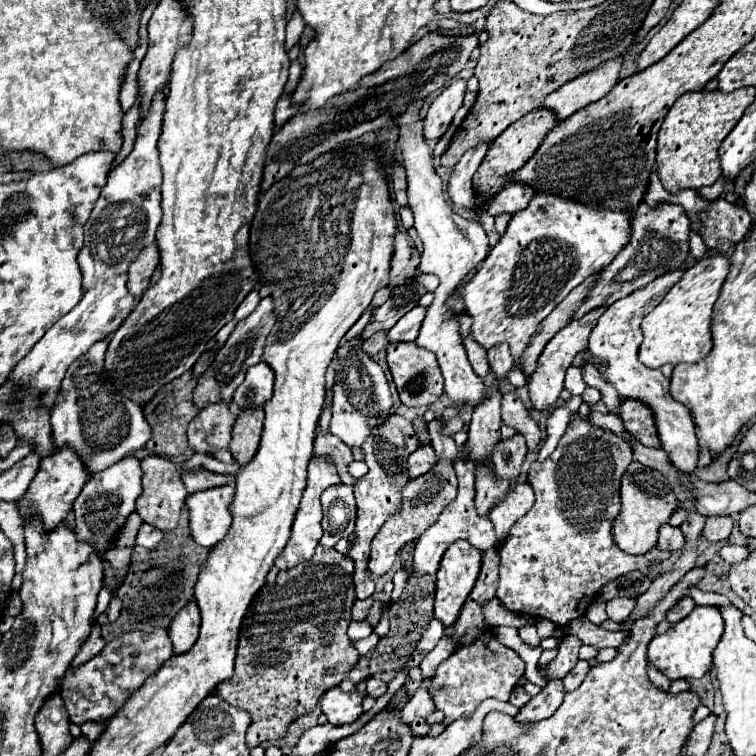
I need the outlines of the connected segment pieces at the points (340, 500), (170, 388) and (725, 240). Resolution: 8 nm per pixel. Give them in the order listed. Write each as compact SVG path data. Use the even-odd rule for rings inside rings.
M337 484L321 494L321 506L323 506L323 536L321 546L333 548L337 540L349 538L349 534L355 528L355 498L353 498L353 486L349 484Z
M193 370L183 372L181 378L165 384L147 404L143 404L143 416L151 426L151 438L145 448L157 456L181 456L187 450L187 424L197 416L199 408L193 404L193 388L197 386L199 376L193 376Z
M723 198L713 202L713 206L701 214L701 222L701 238L707 248L715 248L717 252L727 252L751 230L749 212Z

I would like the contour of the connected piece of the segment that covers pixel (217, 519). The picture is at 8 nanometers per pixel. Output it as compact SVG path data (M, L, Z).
M219 486L189 494L187 506L191 536L203 548L211 548L225 538L225 532L231 524L231 516L227 510L231 498L233 486Z

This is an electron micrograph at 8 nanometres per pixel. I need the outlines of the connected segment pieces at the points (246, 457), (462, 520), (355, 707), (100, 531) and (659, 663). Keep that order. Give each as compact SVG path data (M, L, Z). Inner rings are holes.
M263 408L239 412L233 424L233 440L229 446L237 464L245 466L253 458L259 446L261 428L263 428Z
M456 461L454 463L454 469L457 480L459 480L457 498L441 512L441 516L437 518L437 522L415 542L415 548L413 548L413 576L415 578L433 576L437 572L437 568L439 568L439 562L441 562L443 552L449 548L451 542L455 542L459 538L467 540L471 546L479 548L481 552L485 552L487 548L491 548L495 544L495 532L493 532L491 520L489 518L481 518L475 512L475 506L473 506L476 466L471 462Z
M331 688L321 698L319 704L321 704L321 710L327 716L329 724L341 726L341 724L355 722L363 714L361 700L363 700L363 696L357 690L341 692L339 688Z
M127 456L119 462L115 462L113 466L105 468L103 472L91 476L87 480L87 484L83 486L81 494L77 496L75 504L73 504L73 512L75 512L75 534L79 542L89 544L95 554L101 558L103 562L103 570L105 570L105 578L103 578L103 588L99 592L99 600L97 600L97 610L95 610L95 618L105 612L107 604L111 602L117 586L119 586L119 578L115 576L113 566L105 560L105 552L113 546L113 542L117 540L121 526L125 524L125 518L129 518L129 514L135 510L135 500L141 494L141 468L139 468L139 460L135 456Z
M695 606L689 616L673 624L665 634L655 636L649 642L647 658L653 662L669 680L677 678L701 678L711 668L711 652L723 636L723 620L719 606Z

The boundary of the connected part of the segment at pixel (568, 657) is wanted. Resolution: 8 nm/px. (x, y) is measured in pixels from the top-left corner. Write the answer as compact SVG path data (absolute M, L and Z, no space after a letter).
M565 636L559 644L559 654L557 658L543 670L543 676L547 680L551 678L563 678L577 662L577 652L581 648L581 640L577 636Z

